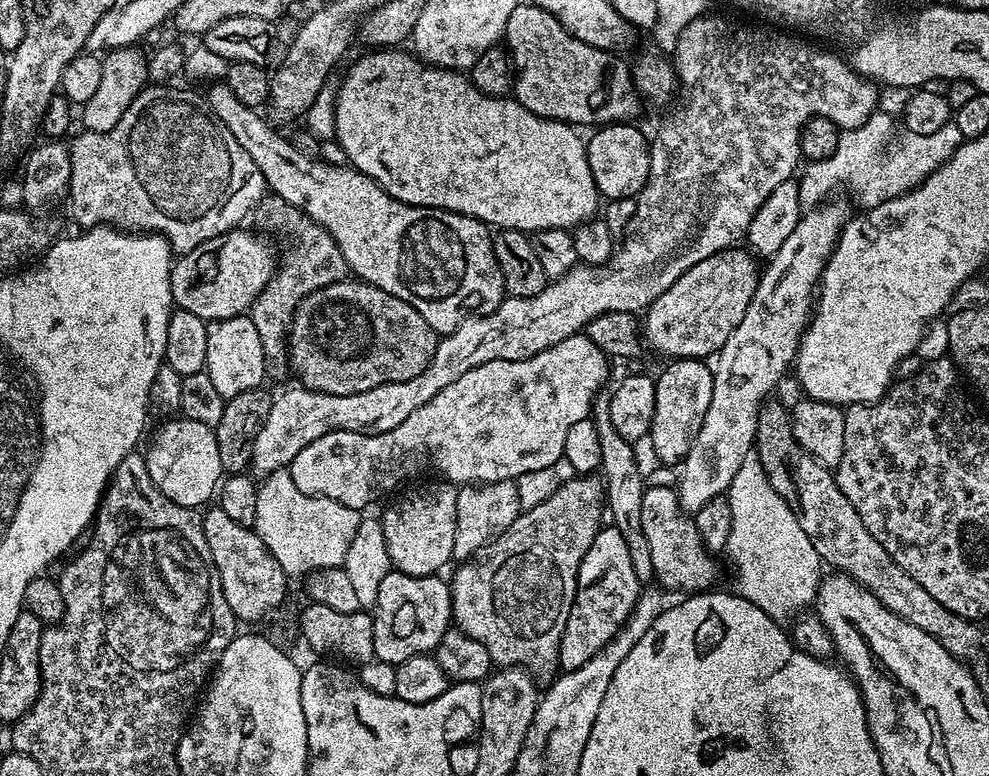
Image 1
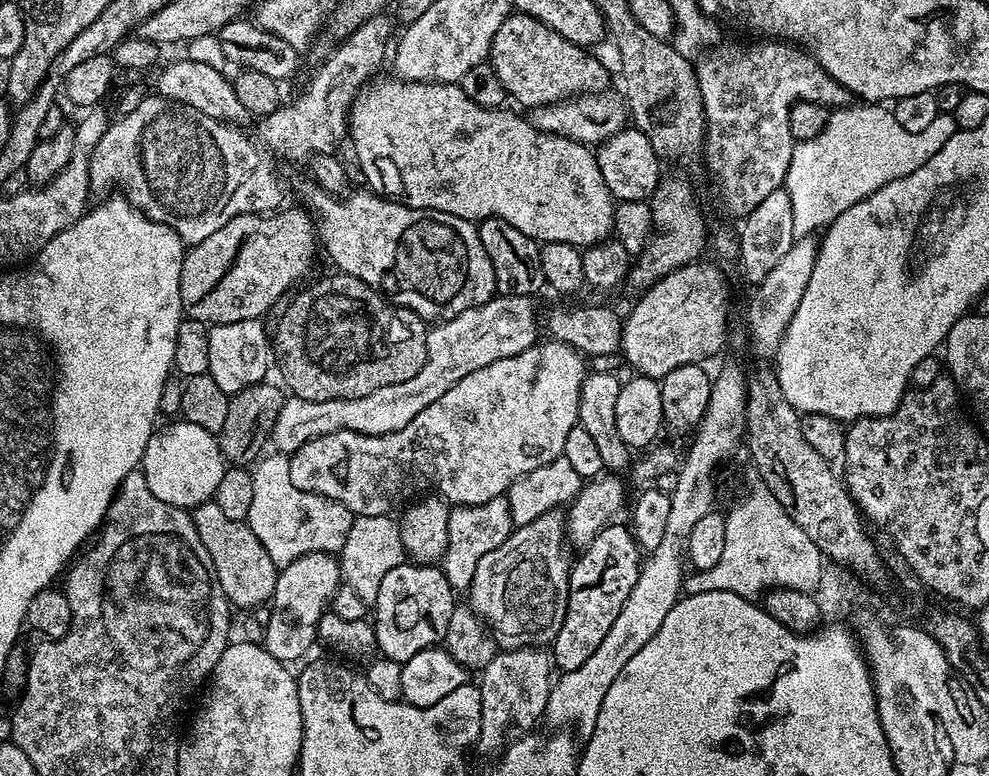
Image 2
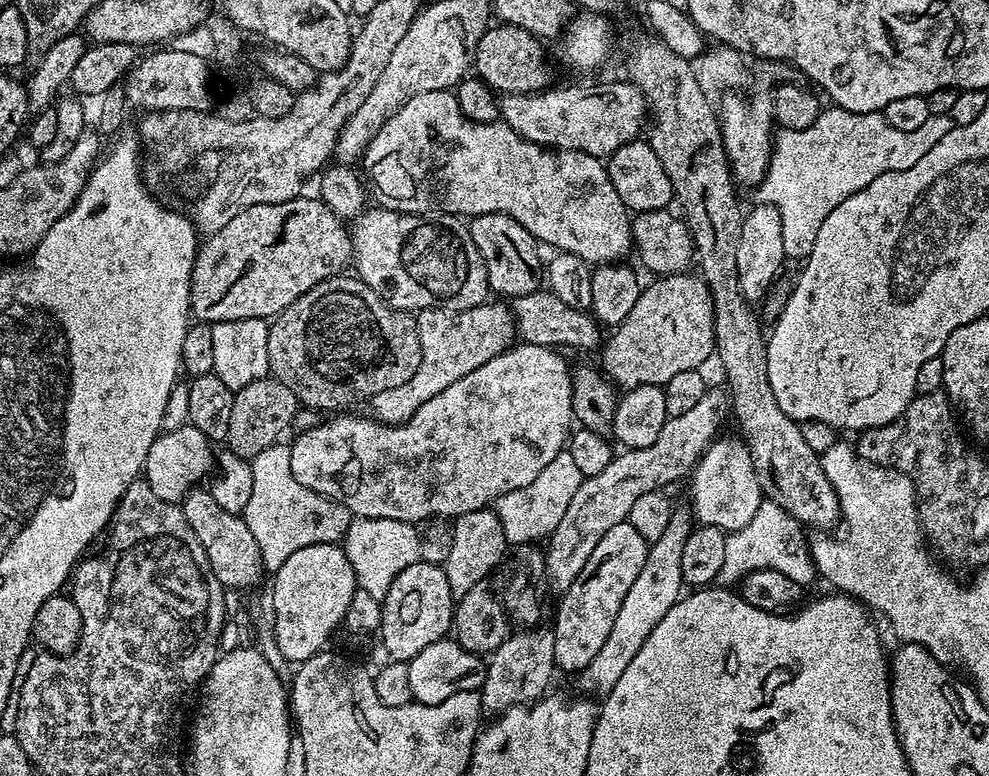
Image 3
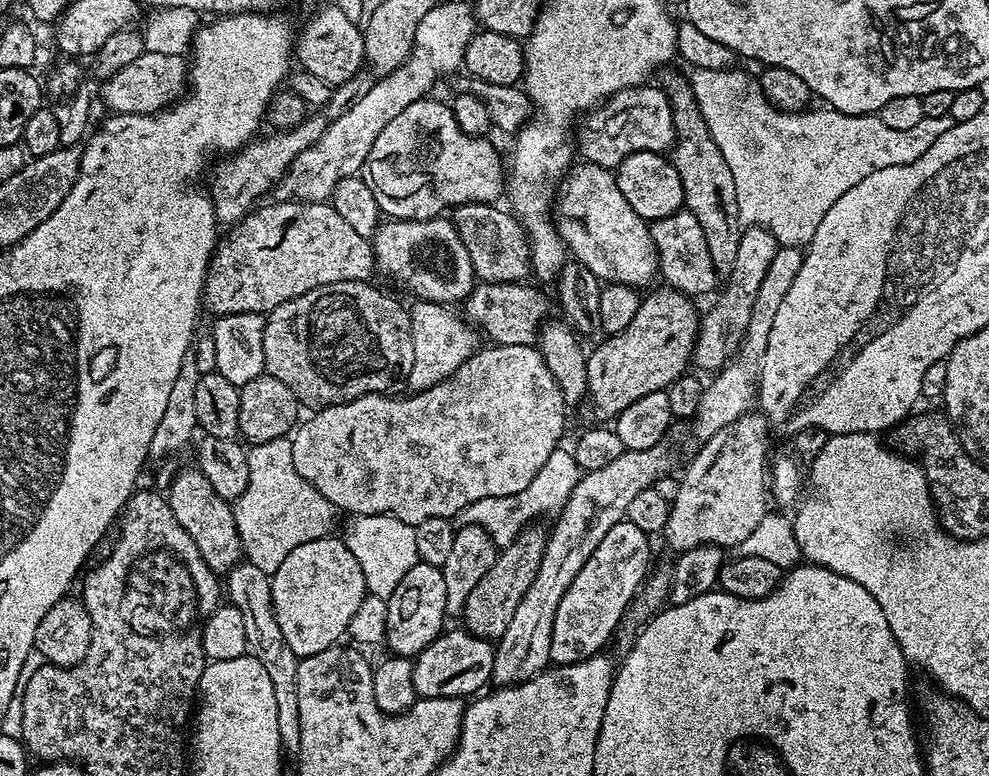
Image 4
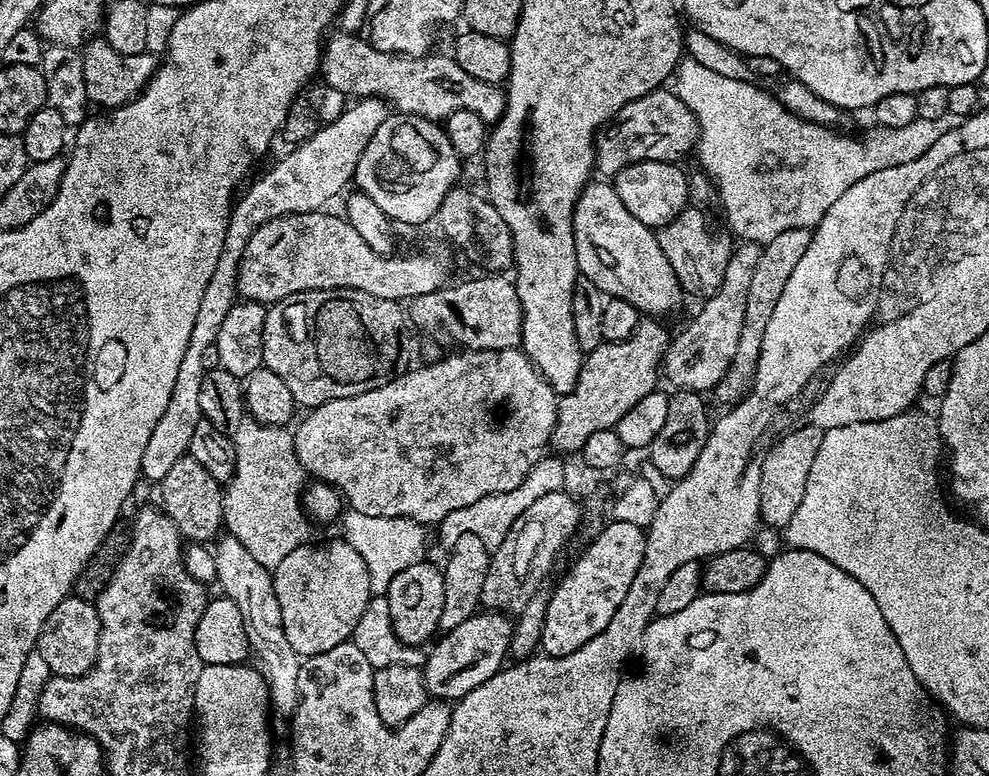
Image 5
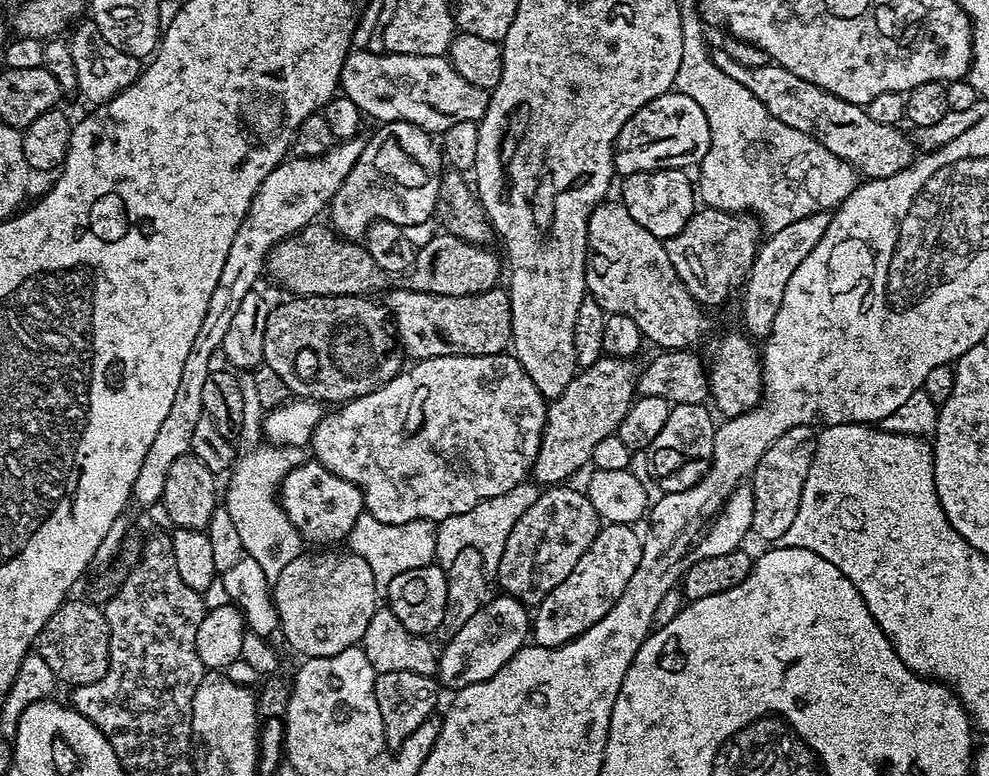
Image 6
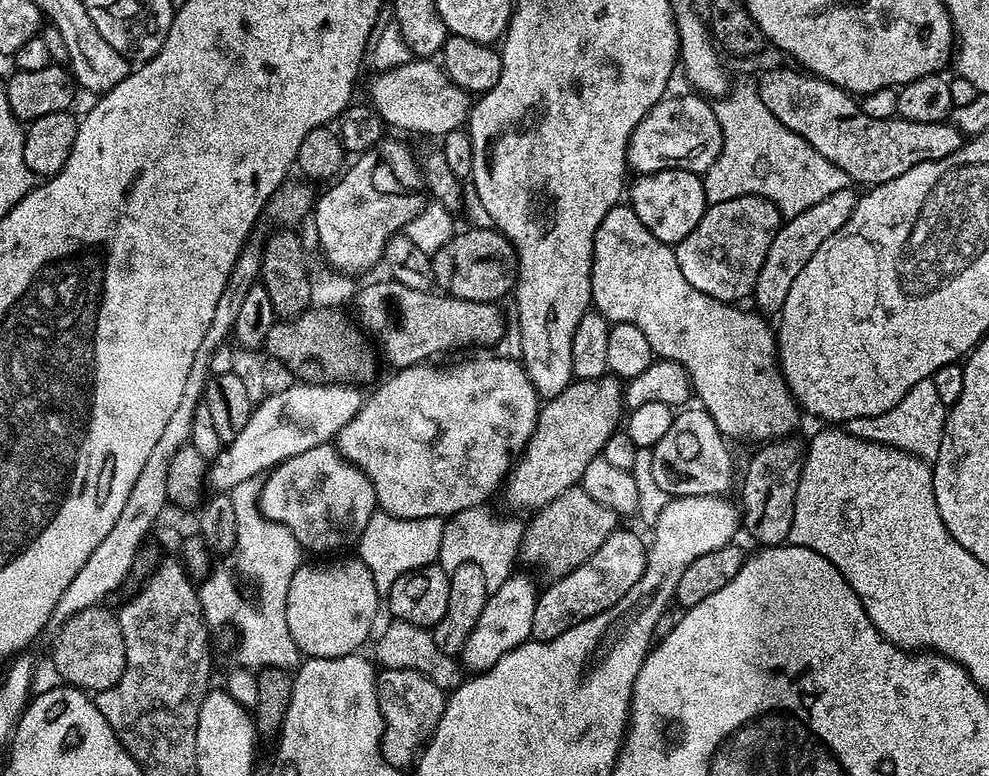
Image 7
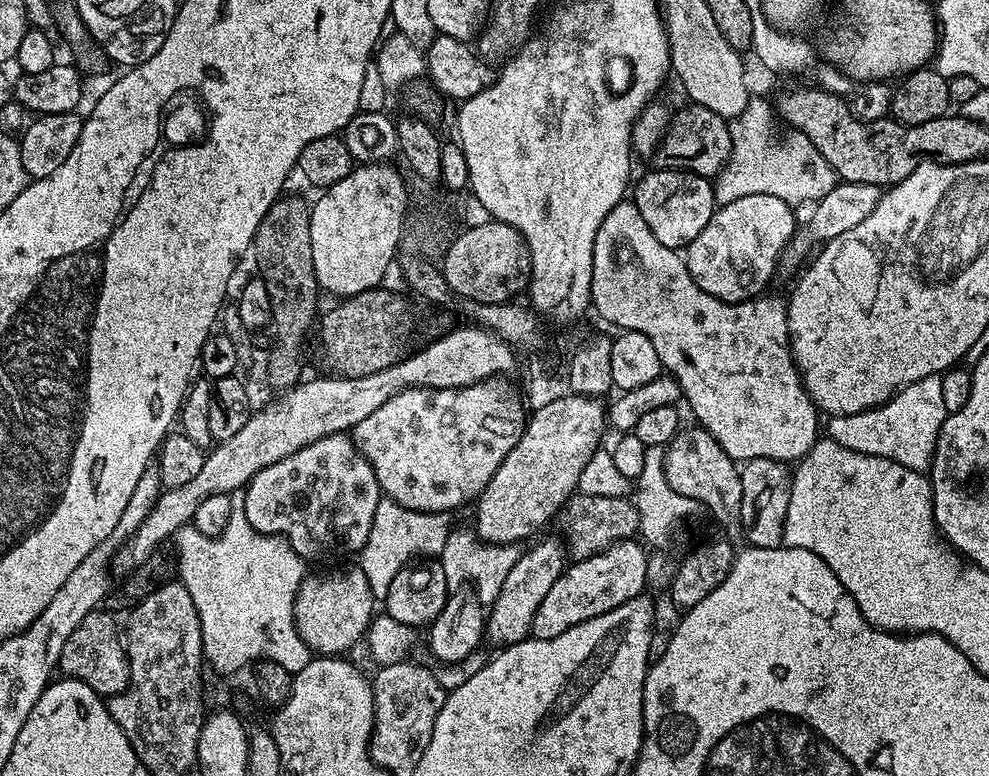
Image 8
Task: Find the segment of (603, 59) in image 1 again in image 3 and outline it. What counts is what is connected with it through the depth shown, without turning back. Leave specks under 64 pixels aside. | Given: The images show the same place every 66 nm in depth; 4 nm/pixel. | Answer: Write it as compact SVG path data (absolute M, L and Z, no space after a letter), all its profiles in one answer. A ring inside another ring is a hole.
M503 22L489 27L474 57L474 72L497 94L530 94L545 91L553 83L552 68L544 57L541 37Z

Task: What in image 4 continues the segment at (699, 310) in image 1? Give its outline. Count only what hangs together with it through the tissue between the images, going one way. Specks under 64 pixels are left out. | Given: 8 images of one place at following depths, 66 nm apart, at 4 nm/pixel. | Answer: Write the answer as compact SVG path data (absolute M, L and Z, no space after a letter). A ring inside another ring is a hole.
M661 286L650 296L645 295L638 306L638 314L634 314L630 326L617 336L601 339L601 344L588 357L588 395L587 403L592 403L596 411L597 421L604 422L614 418L626 410L626 406L634 406L638 398L646 398L646 394L665 391L679 376L689 371L692 351L696 349L696 336L700 333L701 313L696 313L693 297L679 292L669 286Z

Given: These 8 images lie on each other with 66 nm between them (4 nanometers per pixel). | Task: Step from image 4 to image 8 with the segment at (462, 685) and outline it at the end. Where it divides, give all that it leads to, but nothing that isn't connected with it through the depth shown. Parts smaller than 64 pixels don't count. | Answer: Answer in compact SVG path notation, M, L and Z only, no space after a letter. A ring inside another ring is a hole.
M563 539L544 540L532 549L521 551L520 557L511 567L506 582L498 593L498 598L490 606L486 616L486 640L490 645L496 644L497 649L508 648L529 639L534 622L534 614L538 606L542 606L542 598L550 594L550 586L558 582L566 567L566 544ZM565 556L565 560L564 560Z

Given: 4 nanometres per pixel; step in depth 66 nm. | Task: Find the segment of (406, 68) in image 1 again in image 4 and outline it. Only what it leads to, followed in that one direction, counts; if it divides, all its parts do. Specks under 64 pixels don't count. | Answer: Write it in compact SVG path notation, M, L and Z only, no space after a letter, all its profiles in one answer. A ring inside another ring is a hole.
M425 98L414 102L410 106L406 106L406 110L402 114L398 114L398 118L394 118L394 122L390 122L390 126L386 126L386 130L382 130L382 134L378 134L378 138L374 142L374 146L368 155L368 163L366 165L366 181L377 197L377 204L381 213L385 217L394 220L434 220L447 210L455 210L459 204L490 204L501 199L502 189L506 184L506 164L500 161L500 156L496 153L496 148L491 144L491 139L481 138L478 136L467 136L463 132L454 118L451 107L447 103L443 104L440 100L432 100L433 98ZM580 162L564 177L560 185L558 199L554 205L554 219L560 237L564 239L564 247L574 255L575 263L582 265L590 274L594 274L604 284L625 284L627 288L644 290L644 287L657 279L657 251L651 240L649 221L642 219L634 210L630 210L630 202L618 190L618 182L613 169L603 168L597 164Z

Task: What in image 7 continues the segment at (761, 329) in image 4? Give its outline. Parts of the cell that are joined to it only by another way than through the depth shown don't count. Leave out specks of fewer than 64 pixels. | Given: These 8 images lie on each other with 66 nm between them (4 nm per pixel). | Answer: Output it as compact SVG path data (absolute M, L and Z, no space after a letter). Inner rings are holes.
M846 187L830 194L830 198L822 198L822 202L802 210L802 214L787 217L774 232L765 262L758 270L754 289L757 304L755 307L761 313L779 313L786 302L786 294L790 294L790 286L794 286L794 278L798 278L798 274L802 274L802 266L806 266L806 262L814 258L814 250L818 250L818 246L826 242L826 238L830 238L835 232L842 230L842 226L846 226L858 199L857 193L854 194L852 191L851 187Z

